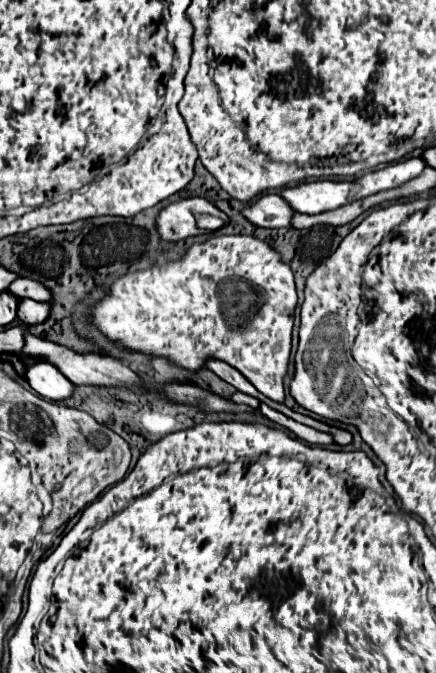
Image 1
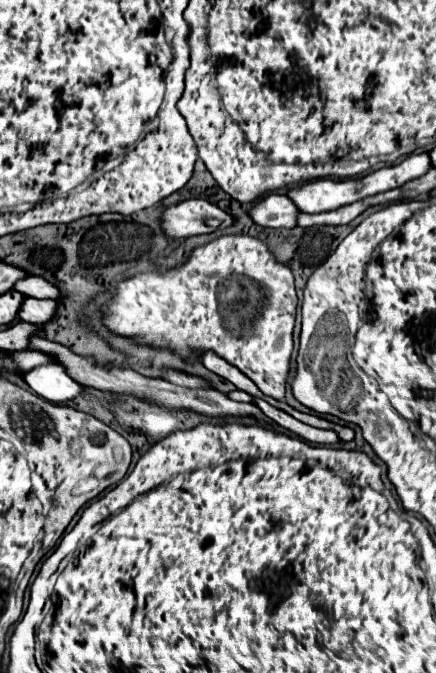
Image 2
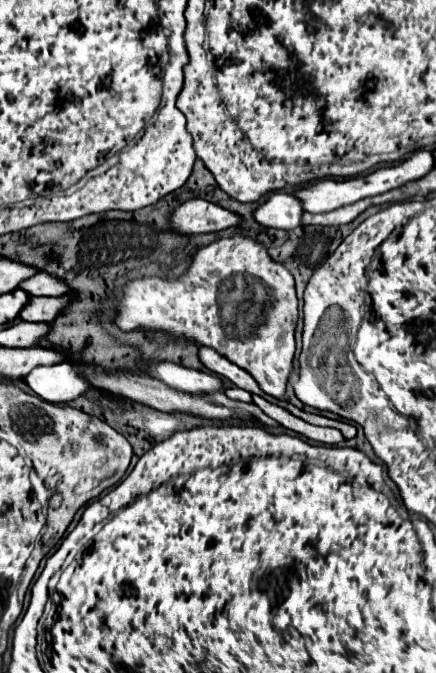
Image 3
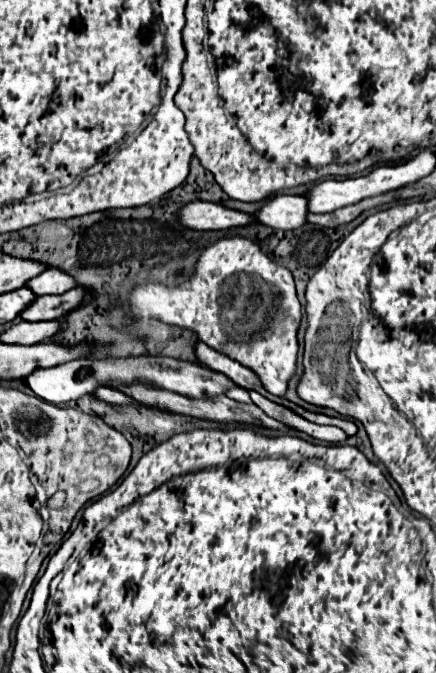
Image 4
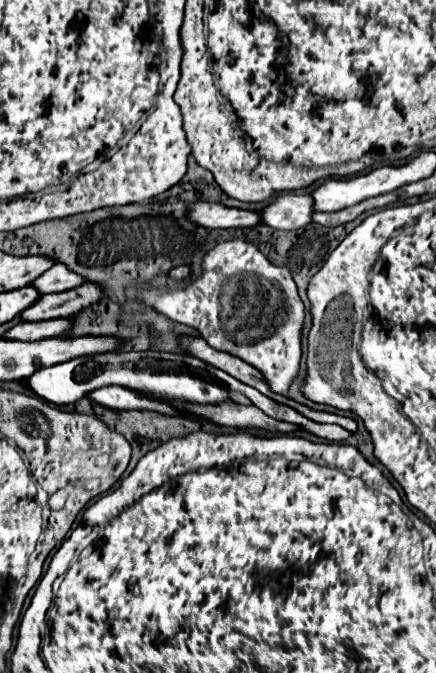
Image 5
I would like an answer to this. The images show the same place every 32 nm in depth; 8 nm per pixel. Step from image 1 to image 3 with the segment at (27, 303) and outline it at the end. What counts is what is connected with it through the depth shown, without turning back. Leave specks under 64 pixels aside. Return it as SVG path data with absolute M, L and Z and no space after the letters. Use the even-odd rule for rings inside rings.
M72 292L64 294L64 296L56 296L56 298L32 298L28 300L26 308L22 310L22 320L26 322L52 322L56 318L56 314L60 314L76 296L72 296Z

